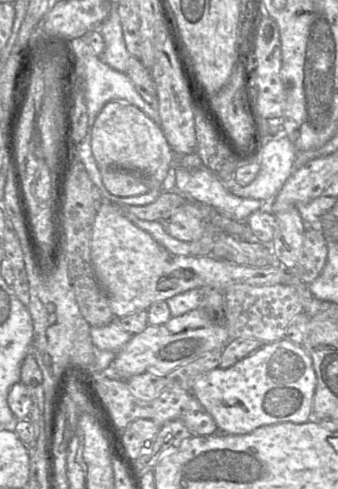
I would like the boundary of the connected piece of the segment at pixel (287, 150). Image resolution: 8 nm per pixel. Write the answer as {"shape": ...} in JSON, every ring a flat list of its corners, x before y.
{"shape":[[287,137,265,139,256,160,260,164,260,170,255,179,246,186,240,186,232,178,232,182,223,182,224,186,235,196,269,202,295,171,296,156,297,149]]}

